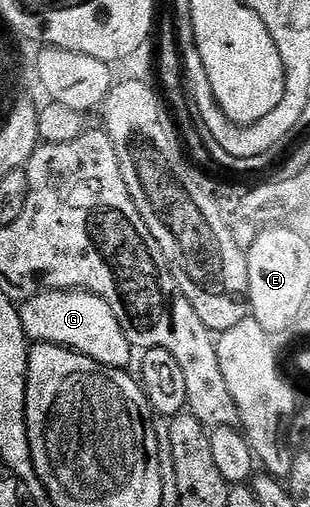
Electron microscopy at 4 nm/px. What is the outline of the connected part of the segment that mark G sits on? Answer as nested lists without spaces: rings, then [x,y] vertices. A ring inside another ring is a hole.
[[[56,291],[38,293],[18,306],[19,318],[28,338],[35,343],[62,345],[84,353],[103,365],[112,367],[120,364],[119,356],[123,349],[117,342],[111,341],[113,318],[106,301],[96,297],[90,291]]]

